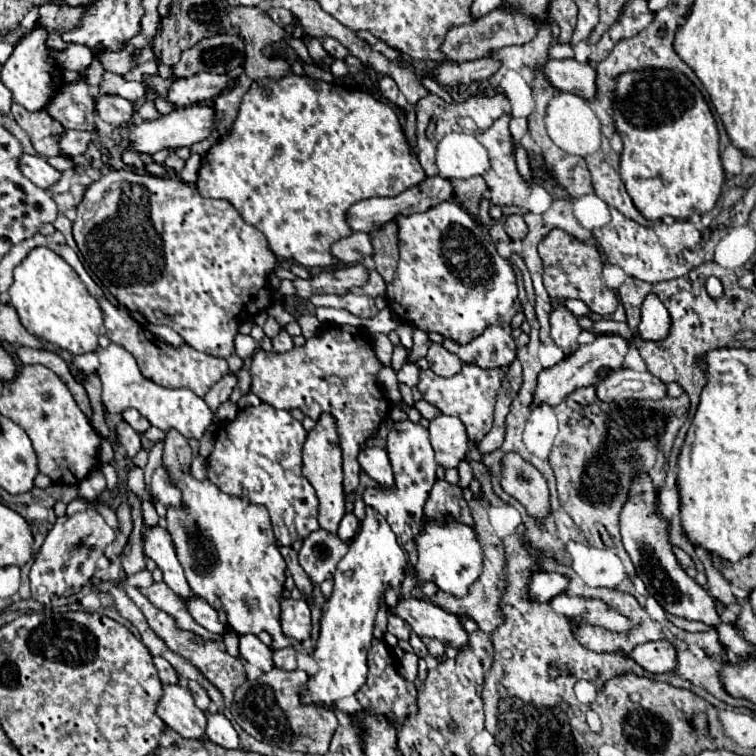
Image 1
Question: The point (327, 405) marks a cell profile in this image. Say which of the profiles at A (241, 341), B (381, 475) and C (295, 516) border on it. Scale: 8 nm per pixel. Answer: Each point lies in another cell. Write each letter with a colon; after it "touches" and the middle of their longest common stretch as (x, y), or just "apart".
A: touches (252, 357)
B: touches (358, 455)
C: touches (276, 408)

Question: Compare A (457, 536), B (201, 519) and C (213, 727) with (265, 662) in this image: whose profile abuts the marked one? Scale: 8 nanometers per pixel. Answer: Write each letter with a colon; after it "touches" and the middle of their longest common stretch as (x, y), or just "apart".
A: apart
B: touches (249, 633)
C: apart

